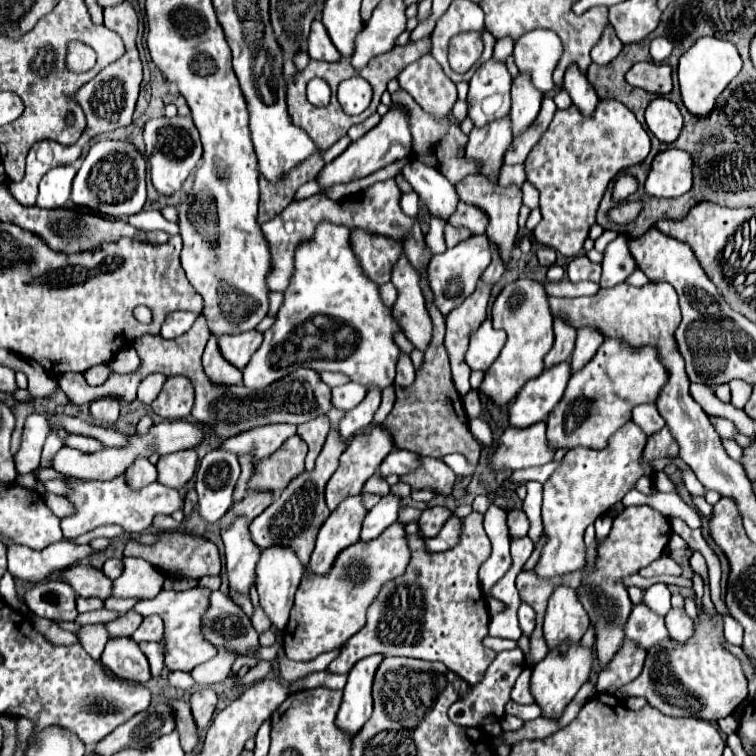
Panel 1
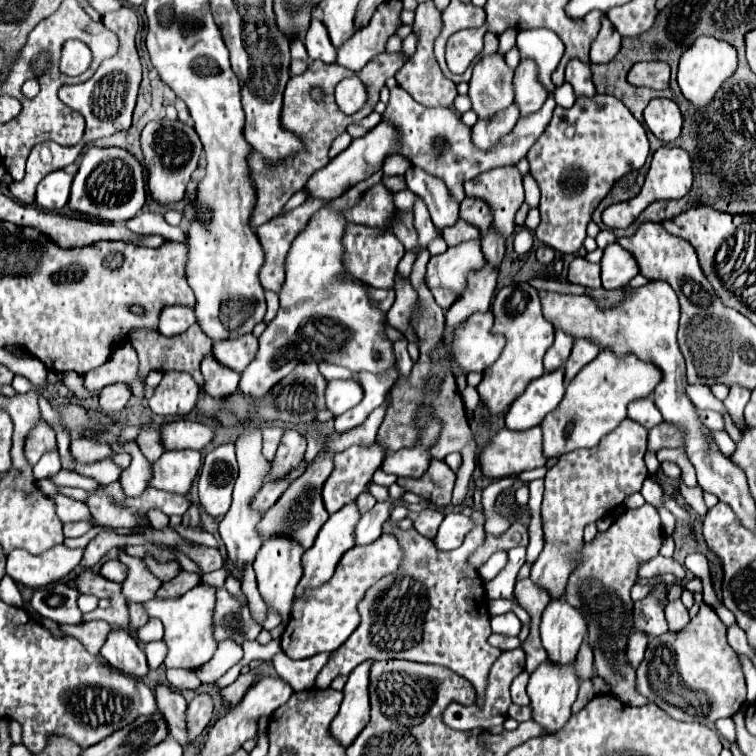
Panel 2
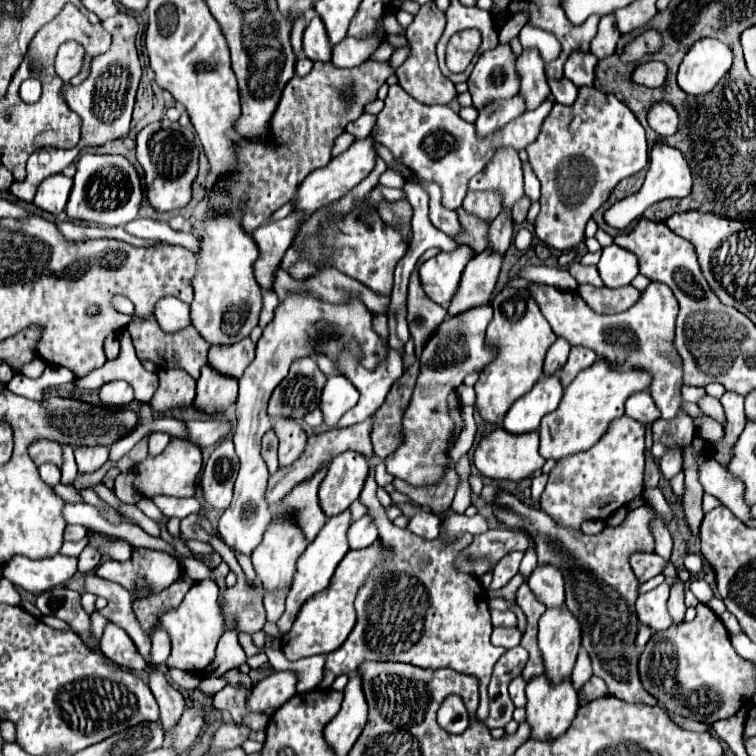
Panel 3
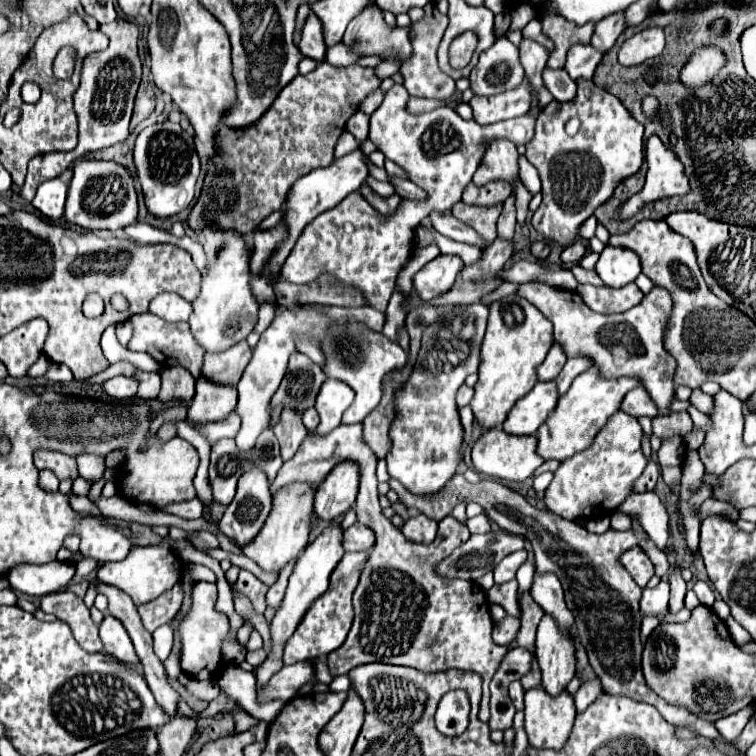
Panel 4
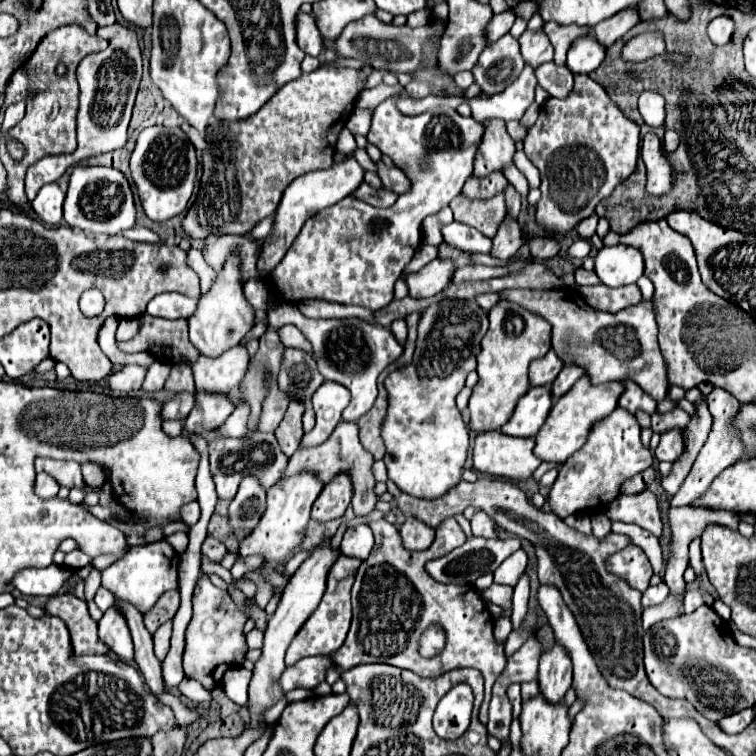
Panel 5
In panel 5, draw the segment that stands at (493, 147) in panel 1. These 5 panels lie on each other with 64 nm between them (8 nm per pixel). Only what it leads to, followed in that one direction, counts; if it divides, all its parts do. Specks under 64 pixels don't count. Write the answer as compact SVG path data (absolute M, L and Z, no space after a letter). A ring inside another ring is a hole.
M524 66L520 76L504 90L494 94L488 100L468 100L472 106L474 120L488 120L488 118L502 118L502 120L520 120L526 108L534 102L536 90L536 76L532 66Z

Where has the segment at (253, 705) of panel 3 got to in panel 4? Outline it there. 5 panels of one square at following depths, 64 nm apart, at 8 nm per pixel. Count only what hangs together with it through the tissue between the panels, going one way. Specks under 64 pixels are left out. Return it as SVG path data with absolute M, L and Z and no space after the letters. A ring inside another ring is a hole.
M302 660L296 662L292 666L284 666L276 676L272 676L272 680L268 682L268 686L264 686L264 690L258 696L258 702L270 702L270 700L292 700L294 694L300 690L300 686L314 682L314 664L312 660Z

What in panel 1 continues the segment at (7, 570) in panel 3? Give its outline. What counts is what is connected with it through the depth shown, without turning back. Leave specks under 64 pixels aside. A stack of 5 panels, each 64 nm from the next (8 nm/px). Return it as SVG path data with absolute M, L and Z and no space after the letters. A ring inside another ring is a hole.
M62 540L62 542L56 542L40 552L32 550L32 548L26 548L26 546L18 546L18 544L12 544L8 546L8 572L14 576L14 578L20 578L24 582L44 582L48 580L52 574L60 574L64 570L68 570L70 566L82 562L86 556L90 555L90 552L95 553L90 546L78 546L78 544L72 544L68 540Z

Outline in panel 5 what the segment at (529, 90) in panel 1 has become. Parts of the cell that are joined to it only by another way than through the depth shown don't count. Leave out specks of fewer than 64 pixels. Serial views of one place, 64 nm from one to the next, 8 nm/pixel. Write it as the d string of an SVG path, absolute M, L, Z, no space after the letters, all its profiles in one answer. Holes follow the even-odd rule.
M542 28L536 32L526 30L518 40L520 40L520 48L522 48L522 58L526 64L532 64L532 68L538 68L540 64L552 60L554 48Z

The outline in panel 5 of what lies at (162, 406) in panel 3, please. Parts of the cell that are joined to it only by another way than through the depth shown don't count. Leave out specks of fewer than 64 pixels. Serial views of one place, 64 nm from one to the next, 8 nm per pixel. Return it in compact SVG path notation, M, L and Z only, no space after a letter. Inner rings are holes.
M174 364L172 366L172 372L170 372L170 376L168 376L168 380L166 380L166 384L164 384L164 388L168 390L168 392L172 392L172 394L176 394L176 392L182 392L182 390L186 390L186 392L196 392L194 390L194 380L192 380L192 370L190 370L190 366L188 364Z

